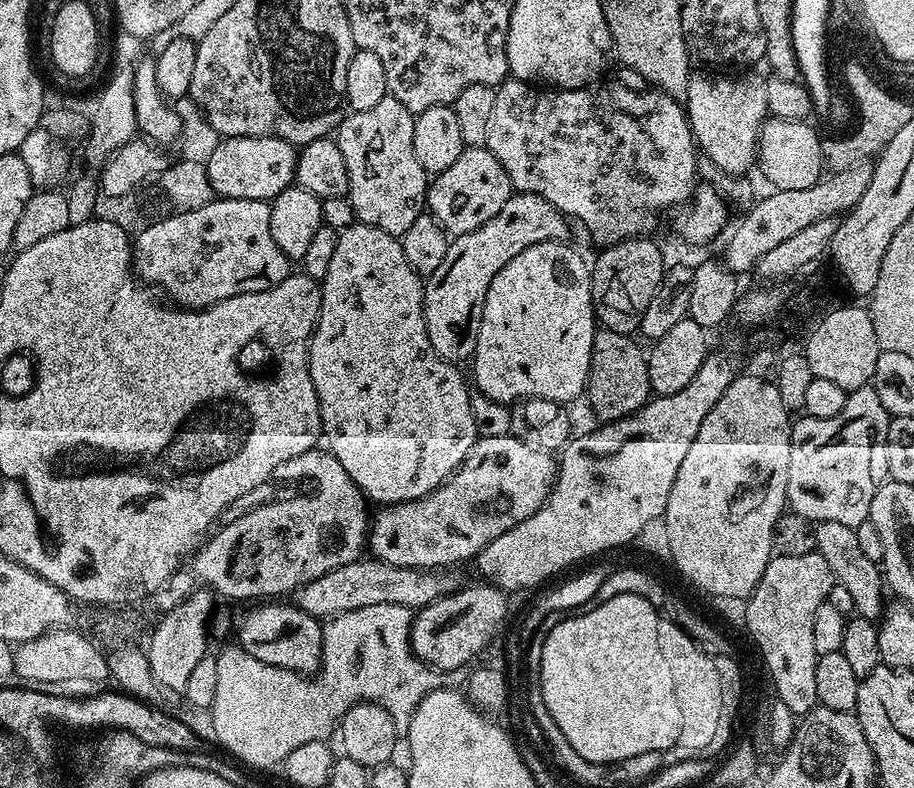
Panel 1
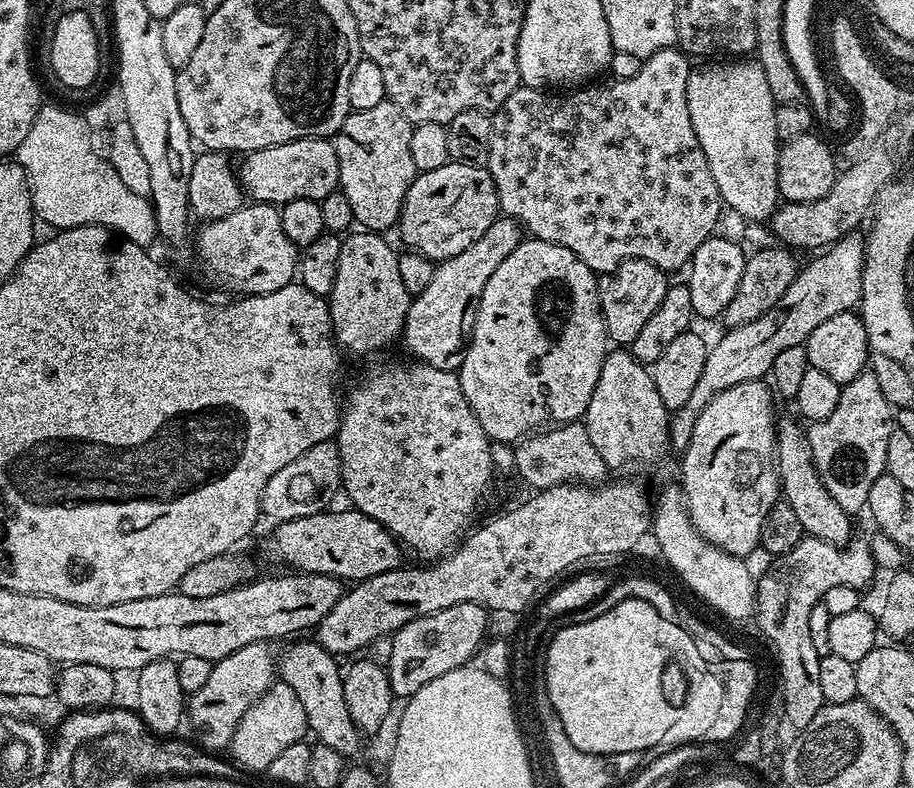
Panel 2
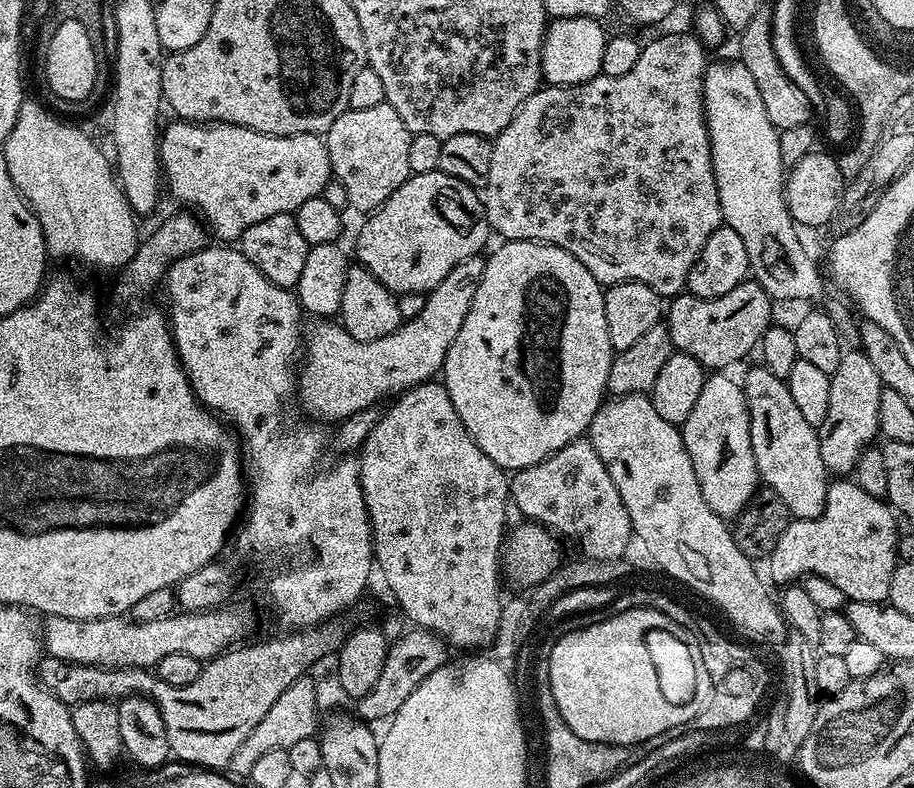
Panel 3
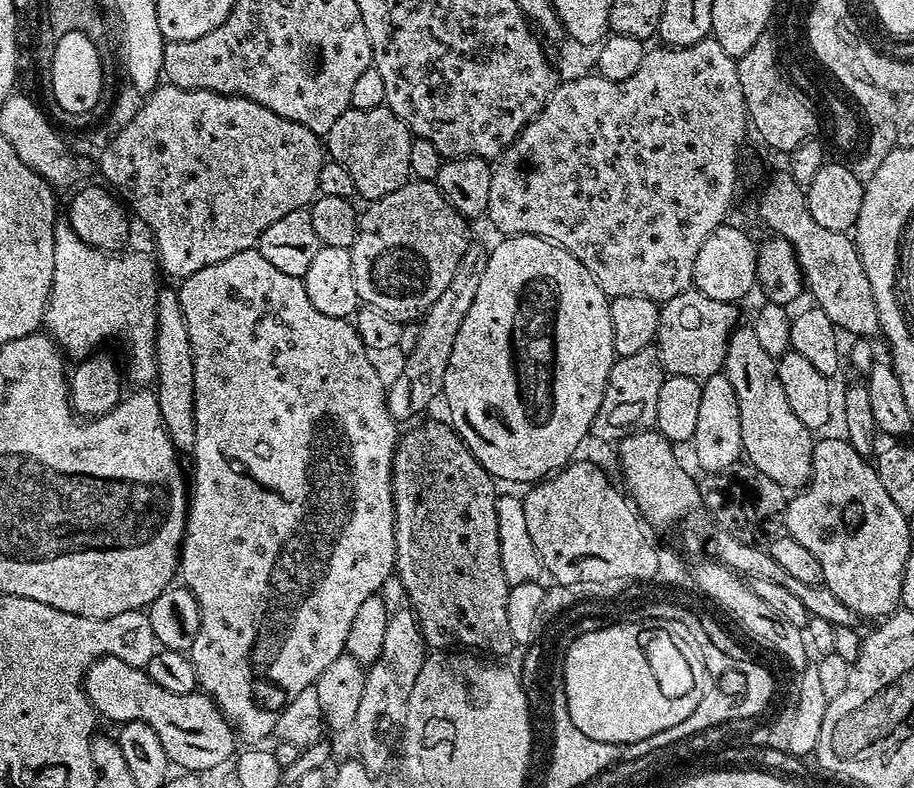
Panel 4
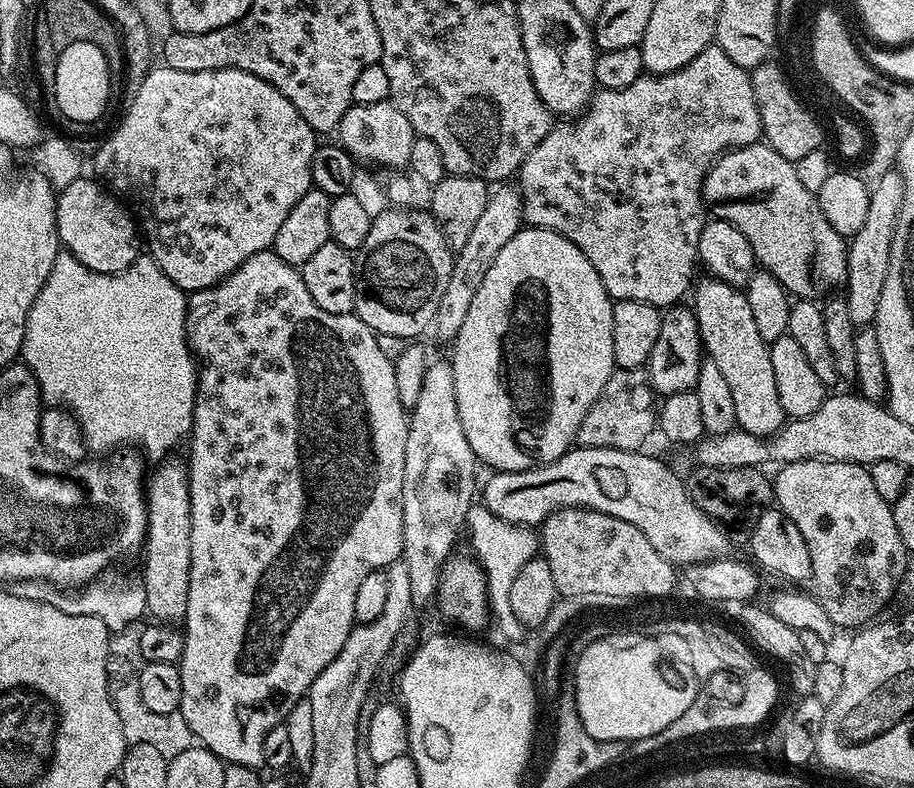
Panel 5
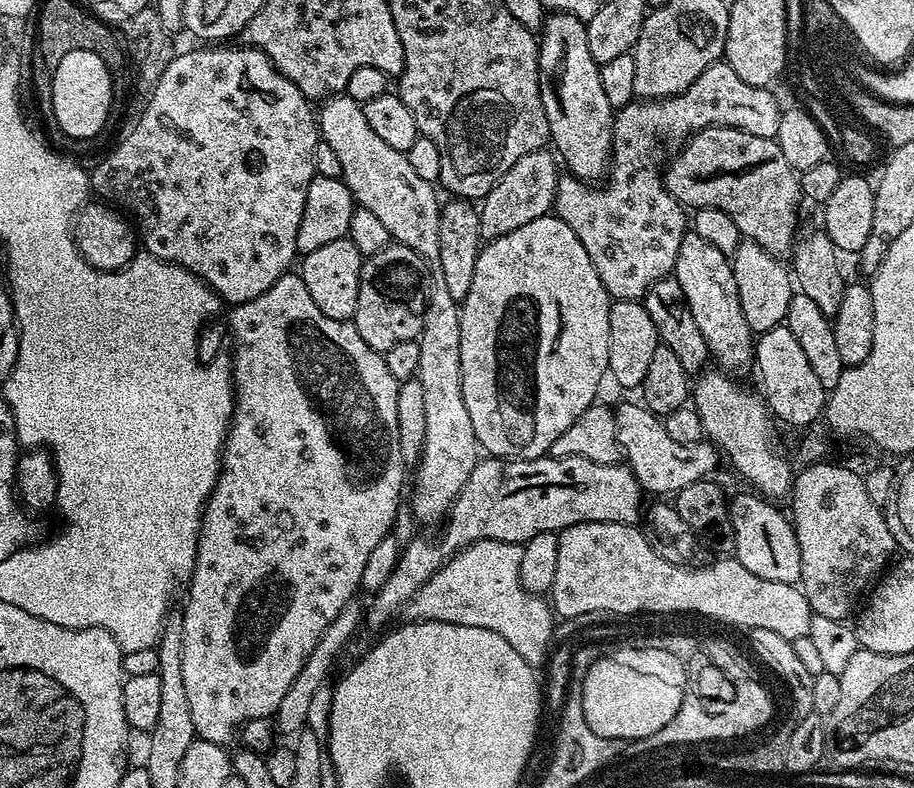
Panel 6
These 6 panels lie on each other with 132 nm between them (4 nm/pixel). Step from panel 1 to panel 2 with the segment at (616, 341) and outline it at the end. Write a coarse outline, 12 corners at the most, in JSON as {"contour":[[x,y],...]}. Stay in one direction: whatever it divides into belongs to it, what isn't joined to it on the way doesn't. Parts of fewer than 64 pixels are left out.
{"contour":[[609,351],[582,423],[609,470],[670,452],[651,371]]}

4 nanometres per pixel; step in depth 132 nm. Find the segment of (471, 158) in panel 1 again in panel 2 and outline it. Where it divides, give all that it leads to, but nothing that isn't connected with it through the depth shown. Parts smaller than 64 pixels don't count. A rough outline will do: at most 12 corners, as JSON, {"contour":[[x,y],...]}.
{"contour":[[450,162],[412,179],[403,247],[439,262],[498,218],[492,175]]}

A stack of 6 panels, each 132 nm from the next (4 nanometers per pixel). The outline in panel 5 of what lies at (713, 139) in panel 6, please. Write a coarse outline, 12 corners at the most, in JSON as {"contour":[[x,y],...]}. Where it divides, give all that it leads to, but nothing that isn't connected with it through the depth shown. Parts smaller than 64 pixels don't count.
{"contour":[[767,142],[716,157],[702,195],[793,297],[847,281],[848,246]]}

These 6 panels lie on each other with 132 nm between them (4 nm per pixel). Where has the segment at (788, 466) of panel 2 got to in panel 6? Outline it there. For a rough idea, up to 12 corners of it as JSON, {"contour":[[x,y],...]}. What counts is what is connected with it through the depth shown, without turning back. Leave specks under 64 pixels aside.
{"contour":[[685,231],[674,275],[709,357],[754,364],[729,253]]}

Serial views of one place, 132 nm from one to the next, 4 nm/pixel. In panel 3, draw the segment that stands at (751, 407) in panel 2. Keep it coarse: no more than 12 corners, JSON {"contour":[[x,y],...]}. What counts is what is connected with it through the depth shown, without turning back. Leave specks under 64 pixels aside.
{"contour":[[709,375],[684,445],[710,510],[758,491],[743,387]]}

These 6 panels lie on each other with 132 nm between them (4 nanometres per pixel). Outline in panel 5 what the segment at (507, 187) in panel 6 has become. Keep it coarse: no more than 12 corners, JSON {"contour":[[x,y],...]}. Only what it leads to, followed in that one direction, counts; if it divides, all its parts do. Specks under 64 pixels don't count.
{"contour":[[515,187],[489,195],[432,327],[453,341],[494,258],[523,227]]}

